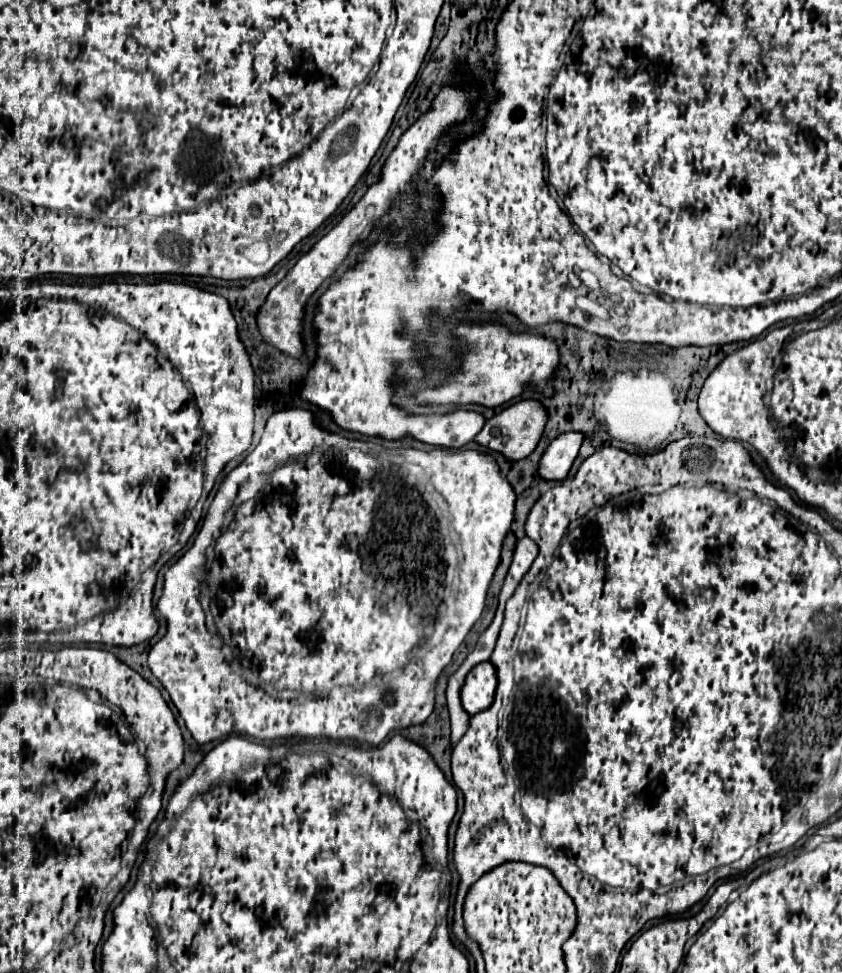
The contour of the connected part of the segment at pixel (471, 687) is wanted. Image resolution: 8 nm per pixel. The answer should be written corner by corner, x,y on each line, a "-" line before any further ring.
481,662
477,666
477,672
473,668
465,678
465,684
461,688
461,706
471,716
489,708
489,704
493,704
495,688
497,688
495,668
489,662

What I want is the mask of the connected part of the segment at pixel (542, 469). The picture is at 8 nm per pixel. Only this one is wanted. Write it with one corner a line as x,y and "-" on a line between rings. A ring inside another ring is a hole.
567,432
557,436
543,452
539,460
539,476
543,480
563,480
579,452
583,434

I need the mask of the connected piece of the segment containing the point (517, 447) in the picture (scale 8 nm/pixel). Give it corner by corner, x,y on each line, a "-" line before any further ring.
519,400
517,404
509,406
501,414
487,420
485,426
481,428
481,432
475,436
475,442
483,448
501,452
505,456
505,460
509,460
509,462
517,462
517,460
527,458
535,450
535,446
541,438
541,432
545,428
545,422
547,422
547,412
539,402

